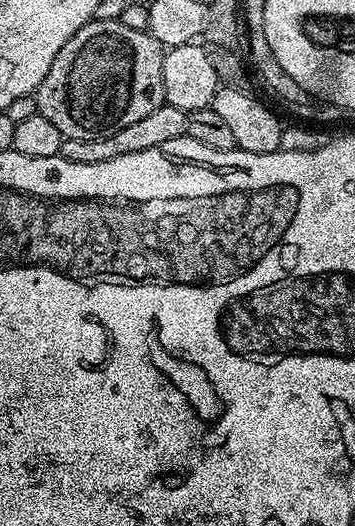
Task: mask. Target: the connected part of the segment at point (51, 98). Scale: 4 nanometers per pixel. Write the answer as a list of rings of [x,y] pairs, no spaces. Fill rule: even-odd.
[[[94,18],[82,25],[82,29],[78,29],[78,33],[74,33],[74,37],[62,45],[62,49],[58,49],[58,57],[54,57],[50,73],[42,77],[42,85],[35,93],[37,112],[54,124],[65,139],[110,137],[110,133],[126,129],[126,125],[154,113],[154,109],[165,102],[162,81],[165,50],[149,31],[130,29],[130,25],[120,18]]]

